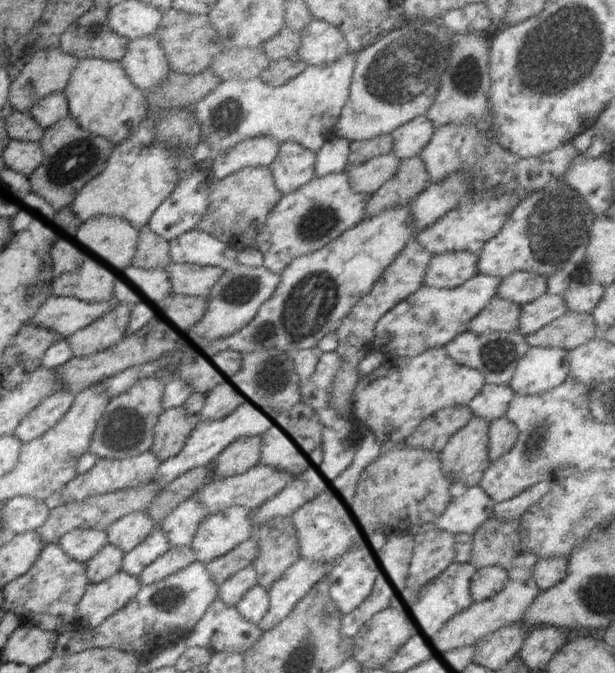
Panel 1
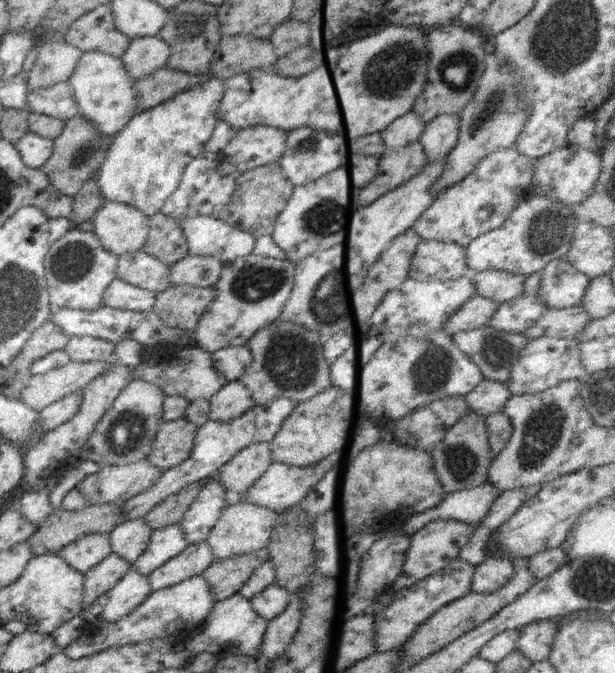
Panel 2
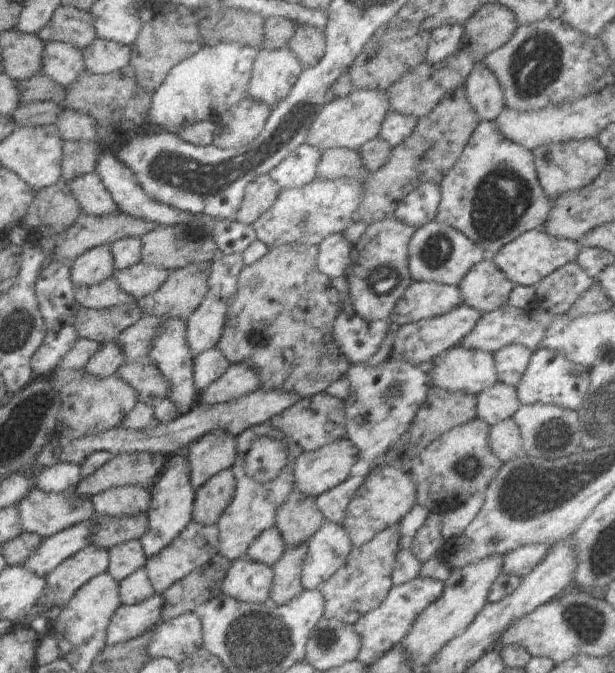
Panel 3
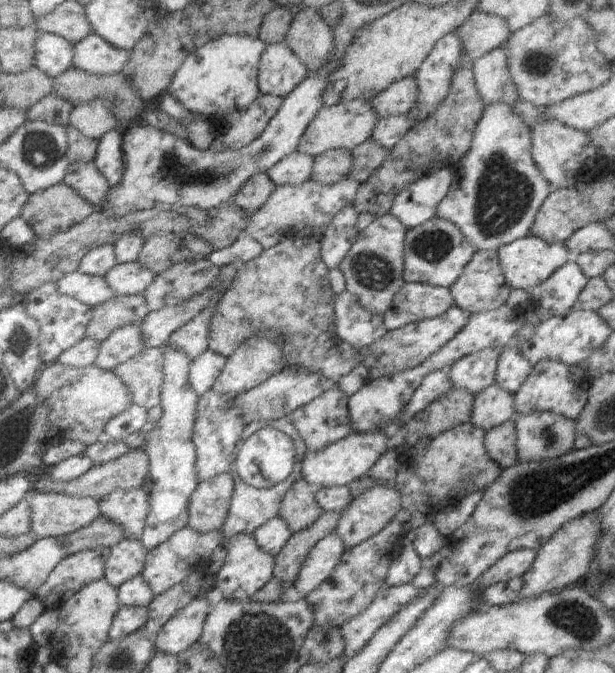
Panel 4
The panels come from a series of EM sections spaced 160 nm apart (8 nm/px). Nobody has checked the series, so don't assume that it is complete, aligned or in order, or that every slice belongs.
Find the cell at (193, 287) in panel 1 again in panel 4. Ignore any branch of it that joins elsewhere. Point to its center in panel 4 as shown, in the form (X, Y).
(127, 279)

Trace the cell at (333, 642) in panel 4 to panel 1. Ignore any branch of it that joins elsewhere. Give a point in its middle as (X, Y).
(386, 632)

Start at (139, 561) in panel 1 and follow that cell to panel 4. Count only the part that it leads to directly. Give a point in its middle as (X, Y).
(172, 478)

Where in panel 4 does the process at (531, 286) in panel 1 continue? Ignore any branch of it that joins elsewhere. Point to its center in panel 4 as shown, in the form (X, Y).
(482, 286)

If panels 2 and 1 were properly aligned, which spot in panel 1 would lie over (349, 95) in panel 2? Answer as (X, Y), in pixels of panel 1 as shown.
(356, 97)

